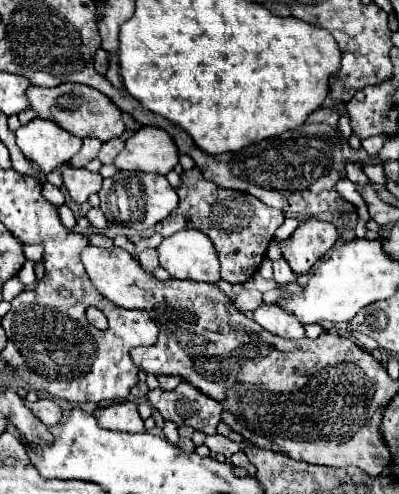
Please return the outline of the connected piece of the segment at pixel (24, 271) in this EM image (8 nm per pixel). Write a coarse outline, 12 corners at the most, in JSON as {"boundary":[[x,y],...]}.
{"boundary":[[26,260],[17,277],[25,286],[36,281],[34,262]]}

